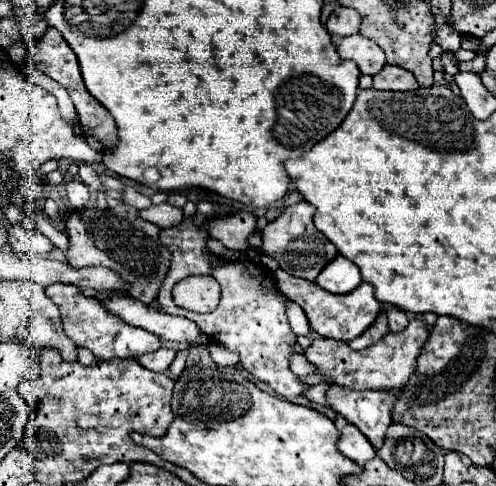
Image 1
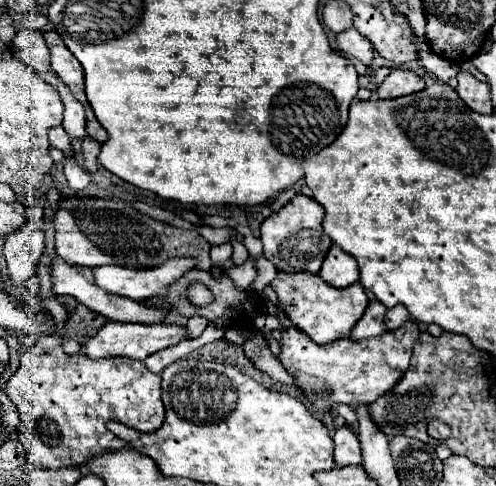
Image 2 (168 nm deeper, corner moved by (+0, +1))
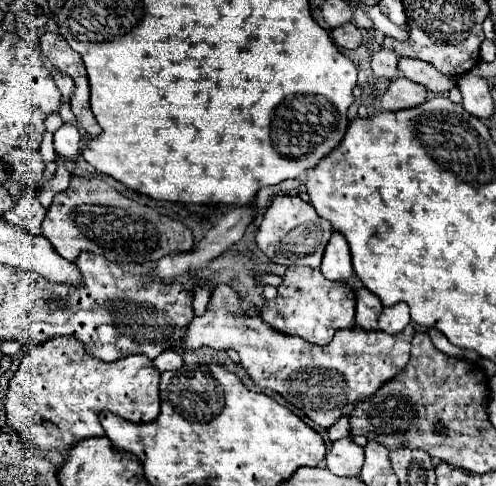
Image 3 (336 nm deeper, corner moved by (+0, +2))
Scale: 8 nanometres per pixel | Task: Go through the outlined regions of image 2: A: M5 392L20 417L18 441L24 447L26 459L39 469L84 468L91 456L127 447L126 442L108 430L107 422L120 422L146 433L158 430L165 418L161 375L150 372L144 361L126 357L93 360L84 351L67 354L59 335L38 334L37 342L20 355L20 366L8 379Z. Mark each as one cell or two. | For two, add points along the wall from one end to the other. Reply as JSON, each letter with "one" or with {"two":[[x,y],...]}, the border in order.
{"A":"one"}

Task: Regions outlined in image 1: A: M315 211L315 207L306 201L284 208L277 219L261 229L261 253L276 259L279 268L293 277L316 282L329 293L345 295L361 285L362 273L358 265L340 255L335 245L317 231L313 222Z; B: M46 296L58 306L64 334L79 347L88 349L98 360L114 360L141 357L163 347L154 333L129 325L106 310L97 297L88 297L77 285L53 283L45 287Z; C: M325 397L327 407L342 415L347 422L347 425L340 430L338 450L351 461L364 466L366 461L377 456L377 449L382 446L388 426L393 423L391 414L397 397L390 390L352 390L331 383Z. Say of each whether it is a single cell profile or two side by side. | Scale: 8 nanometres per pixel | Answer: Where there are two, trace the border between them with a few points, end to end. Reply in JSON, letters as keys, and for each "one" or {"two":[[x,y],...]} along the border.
{"A":{"two":[[339,254],[317,275],[315,281]]},"B":"one","C":{"two":[[347,423],[353,424],[376,450]]}}

